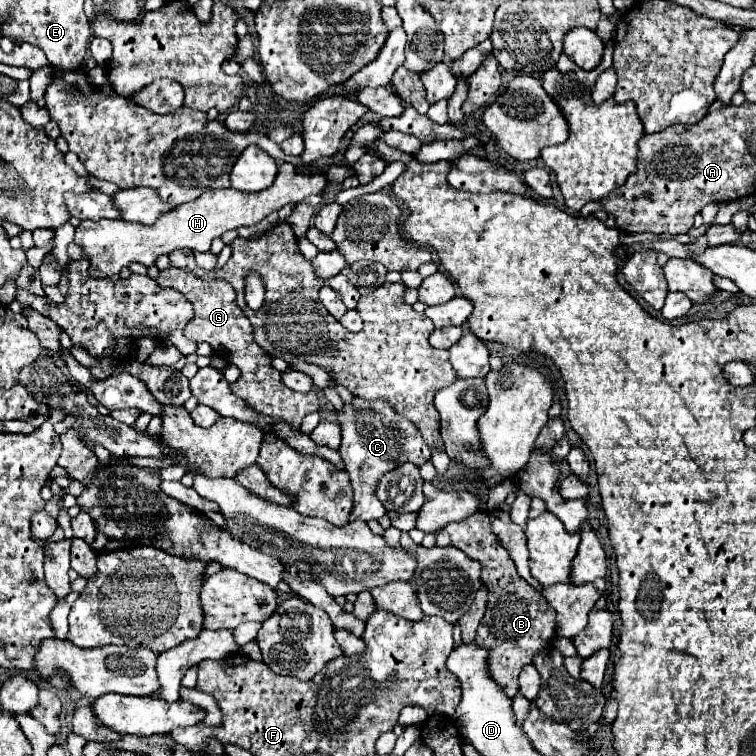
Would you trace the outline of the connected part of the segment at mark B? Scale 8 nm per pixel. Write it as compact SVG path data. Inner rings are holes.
M475 512L463 522L449 524L445 530L449 532L455 548L463 550L473 560L481 560L483 564L481 582L489 586L489 606L479 624L475 642L489 648L489 672L505 694L513 698L517 694L517 678L521 668L531 664L531 658L539 650L551 646L555 636L555 610L547 604L547 600L543 600L541 592L537 592L517 574L509 552L495 540L495 534L491 532L487 512Z

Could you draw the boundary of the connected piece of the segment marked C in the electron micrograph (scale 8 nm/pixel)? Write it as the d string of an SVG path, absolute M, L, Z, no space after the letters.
M353 404L351 406L343 406L343 410L339 410L339 424L341 424L341 432L343 432L343 440L341 440L341 460L345 464L347 474L351 476L351 486L355 492L355 506L351 512L351 520L379 520L385 514L385 506L379 502L375 490L377 490L377 482L379 478L405 464L411 462L415 466L423 466L429 458L431 458L431 450L427 448L427 444L423 442L417 426L411 420L401 420L401 422L393 422L387 424L379 418L373 420L357 420L353 418Z

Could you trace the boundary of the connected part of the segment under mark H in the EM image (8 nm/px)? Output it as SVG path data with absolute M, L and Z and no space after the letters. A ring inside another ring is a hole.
M285 162L279 168L279 174L273 182L273 188L265 192L247 194L235 188L227 190L207 190L195 202L181 204L177 210L159 216L155 224L129 224L123 220L85 220L79 224L75 232L75 242L83 244L85 258L91 260L91 276L107 278L119 274L121 268L131 262L139 262L145 266L153 266L161 254L169 254L177 248L189 248L195 252L207 252L211 240L221 236L227 230L235 230L239 226L253 226L267 218L271 212L281 210L287 204L299 204L303 198L311 194L321 194L329 184L325 174L303 174L297 172L293 164Z

